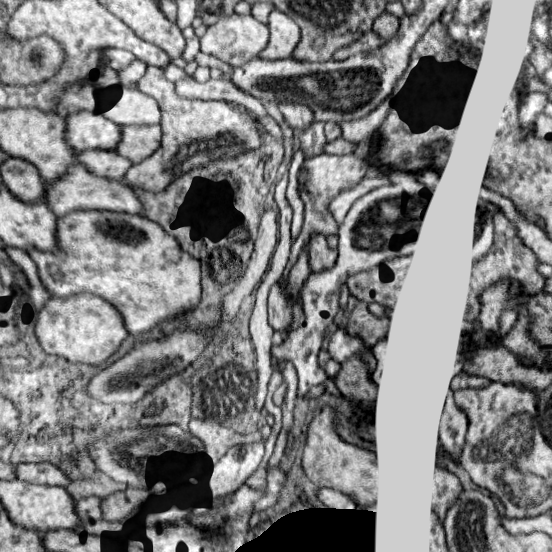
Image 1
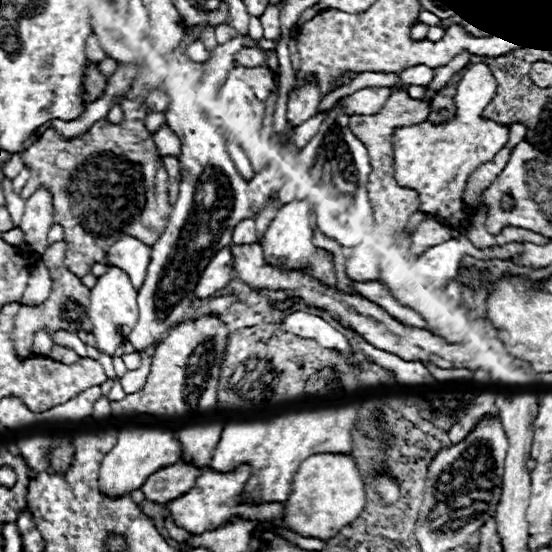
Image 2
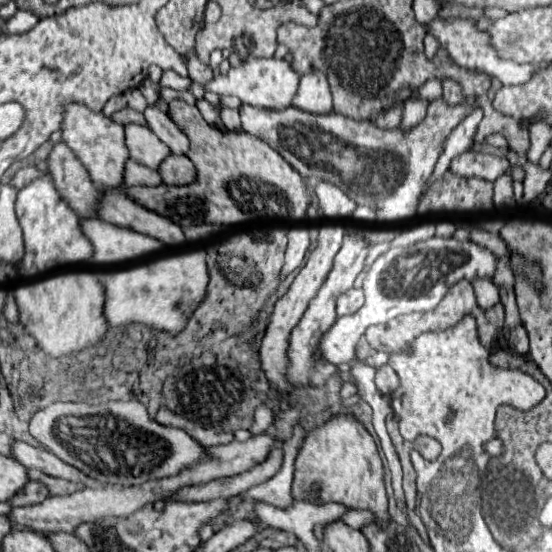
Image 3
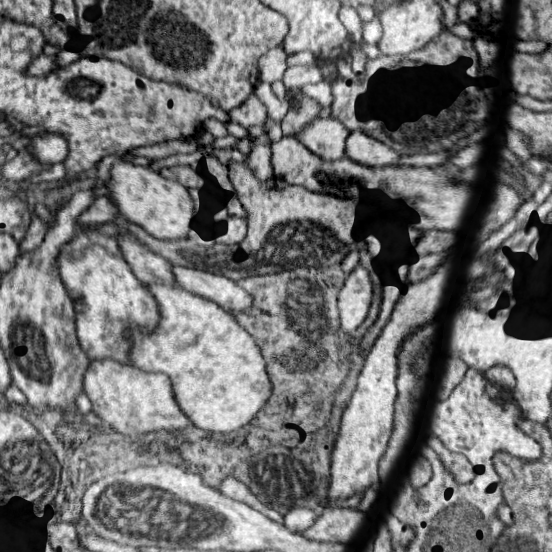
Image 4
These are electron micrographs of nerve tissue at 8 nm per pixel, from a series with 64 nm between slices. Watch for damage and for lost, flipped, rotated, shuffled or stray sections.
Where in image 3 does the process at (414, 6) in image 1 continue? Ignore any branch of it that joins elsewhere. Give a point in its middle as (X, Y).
(452, 93)

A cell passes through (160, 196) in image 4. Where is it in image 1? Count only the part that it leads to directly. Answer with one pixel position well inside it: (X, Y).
(21, 132)

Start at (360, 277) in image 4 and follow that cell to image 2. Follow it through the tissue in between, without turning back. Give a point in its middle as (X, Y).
(307, 324)

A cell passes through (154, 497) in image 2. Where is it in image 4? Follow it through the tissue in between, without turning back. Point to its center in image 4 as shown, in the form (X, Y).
(149, 267)

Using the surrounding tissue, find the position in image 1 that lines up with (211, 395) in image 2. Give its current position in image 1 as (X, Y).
(205, 164)

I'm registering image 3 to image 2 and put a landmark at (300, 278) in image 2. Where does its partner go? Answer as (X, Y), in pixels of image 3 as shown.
(329, 244)

